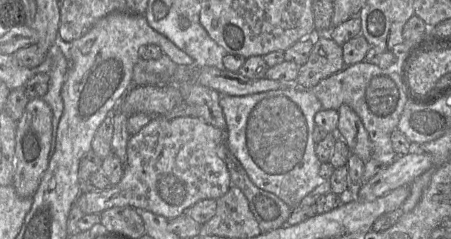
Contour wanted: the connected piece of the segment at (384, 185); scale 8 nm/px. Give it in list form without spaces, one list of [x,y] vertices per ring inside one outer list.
[[[423,152],[398,156],[388,168],[377,173],[362,186],[357,199],[363,202],[374,201],[403,185],[410,185],[433,167],[433,159]]]

